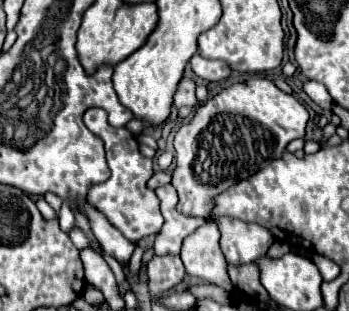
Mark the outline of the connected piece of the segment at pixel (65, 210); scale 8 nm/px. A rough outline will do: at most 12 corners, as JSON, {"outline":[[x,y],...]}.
{"outline":[[63,203],[59,212],[60,228],[69,233],[75,223],[74,213]]}

